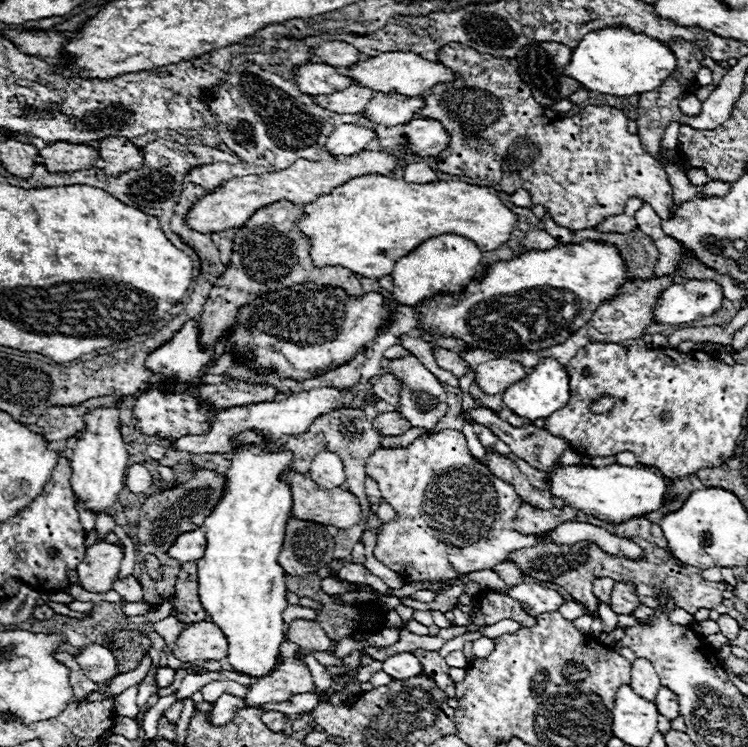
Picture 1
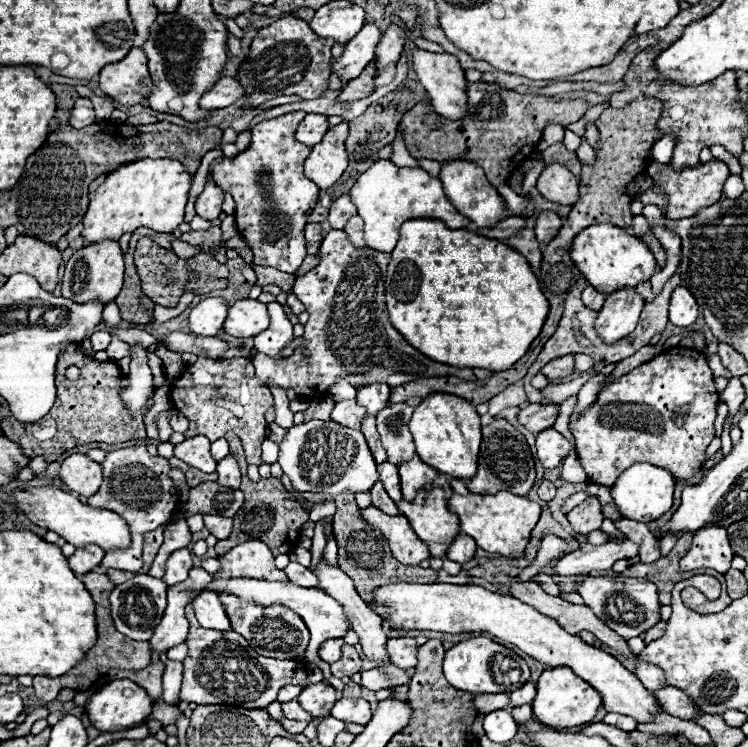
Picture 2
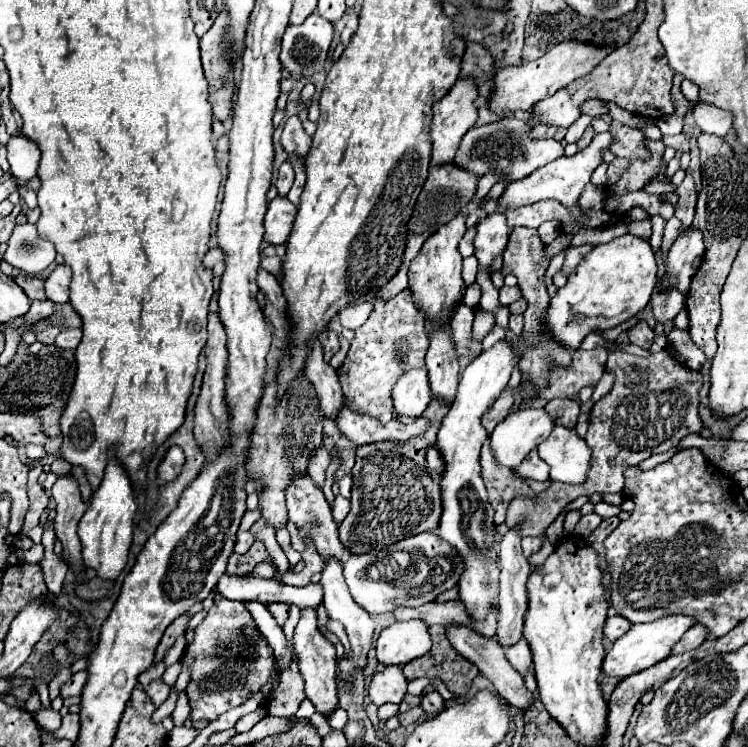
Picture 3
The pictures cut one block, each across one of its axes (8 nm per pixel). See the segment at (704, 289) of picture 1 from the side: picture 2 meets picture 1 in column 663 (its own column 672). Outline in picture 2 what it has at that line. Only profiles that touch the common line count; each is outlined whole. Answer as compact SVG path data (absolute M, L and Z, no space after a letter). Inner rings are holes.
M678 286L672 292L668 318L670 318L670 322L674 326L690 326L690 324L696 322L696 318L698 318L698 304L696 304L696 298L692 298L692 294L686 288Z

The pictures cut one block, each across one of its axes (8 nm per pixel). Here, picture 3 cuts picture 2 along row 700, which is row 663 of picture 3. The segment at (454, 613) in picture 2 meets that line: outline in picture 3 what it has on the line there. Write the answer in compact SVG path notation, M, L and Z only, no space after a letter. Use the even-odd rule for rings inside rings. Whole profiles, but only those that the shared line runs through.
M672 614L672 616L664 616L658 618L656 622L648 622L648 624L634 624L622 638L618 638L614 642L614 646L608 650L604 662L602 662L602 672L606 676L618 676L618 678L626 678L630 674L642 672L654 664L658 664L660 660L670 656L672 646L688 632L688 628L692 628L696 624L696 618L692 616L684 616L684 614Z

